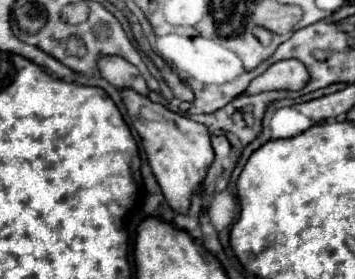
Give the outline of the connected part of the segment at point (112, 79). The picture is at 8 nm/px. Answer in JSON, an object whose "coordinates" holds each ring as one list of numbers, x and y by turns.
{"coordinates":[[105,54,105,56,99,56,97,66,99,66,101,76,103,76,109,84,113,84,115,88,125,88,125,86,127,86,127,88,137,90,137,92,143,94,143,96,149,94,149,88,147,88,143,76,141,76,139,70,137,70,131,62,127,62,125,58,121,58,121,56,107,56,107,54]]}

